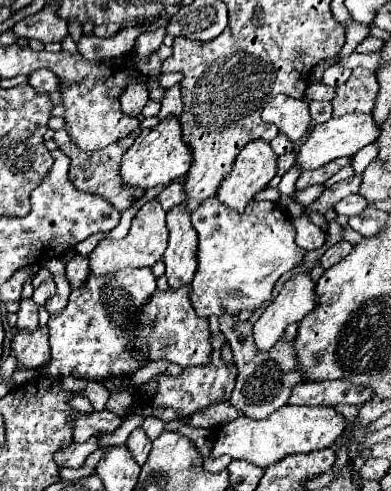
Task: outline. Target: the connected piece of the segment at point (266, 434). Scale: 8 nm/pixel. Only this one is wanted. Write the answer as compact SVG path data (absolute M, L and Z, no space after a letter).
M284 405L266 419L248 419L246 415L240 415L238 419L228 421L216 429L210 459L230 455L232 459L244 459L252 465L266 469L284 459L286 455L310 453L316 449L330 447L340 437L344 427L344 417L338 415L332 407Z

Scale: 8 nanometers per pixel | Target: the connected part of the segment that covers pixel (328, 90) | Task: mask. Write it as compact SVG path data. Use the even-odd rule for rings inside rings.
M308 83L306 87L306 93L304 93L304 99L308 101L332 101L334 97L334 87L328 87L324 83Z

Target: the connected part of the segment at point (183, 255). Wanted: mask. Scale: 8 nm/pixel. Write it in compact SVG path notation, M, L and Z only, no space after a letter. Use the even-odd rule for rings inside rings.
M176 205L166 215L170 239L168 249L164 253L166 277L170 289L178 289L182 285L190 285L196 273L196 247L198 235L190 223L190 215Z

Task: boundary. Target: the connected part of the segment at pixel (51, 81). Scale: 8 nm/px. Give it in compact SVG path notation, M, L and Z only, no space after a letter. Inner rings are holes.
M48 69L34 71L30 75L30 85L36 91L40 91L40 95L50 95L54 91L60 91L60 79L56 79L56 75L52 75L52 71Z

